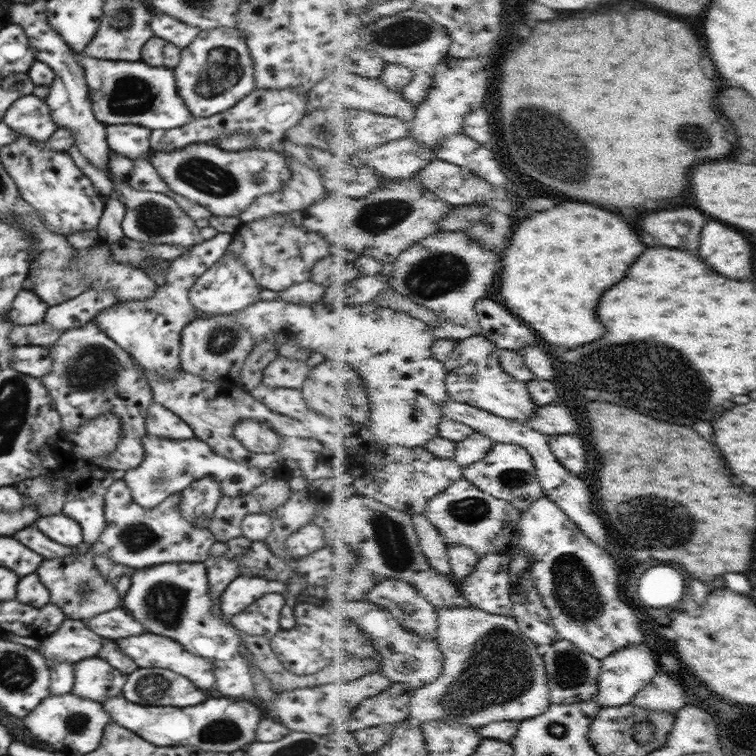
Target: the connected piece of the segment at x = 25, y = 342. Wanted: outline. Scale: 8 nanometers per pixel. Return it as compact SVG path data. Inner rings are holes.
M44 321L29 325L16 325L8 334L8 341L15 346L54 346L64 329L54 329Z

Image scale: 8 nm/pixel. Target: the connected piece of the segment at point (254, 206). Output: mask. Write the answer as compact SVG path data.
M294 158L288 160L288 166L294 172L290 176L290 182L286 182L282 190L274 194L258 196L244 212L239 214L242 222L252 222L272 214L292 213L324 198L326 188L322 182L322 174L318 170L308 170Z

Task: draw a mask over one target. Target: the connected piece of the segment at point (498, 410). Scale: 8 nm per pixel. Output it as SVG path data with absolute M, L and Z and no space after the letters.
M485 334L457 341L454 354L446 362L449 392L457 402L479 406L504 418L528 423L541 406L536 403L529 383L505 369L499 349Z

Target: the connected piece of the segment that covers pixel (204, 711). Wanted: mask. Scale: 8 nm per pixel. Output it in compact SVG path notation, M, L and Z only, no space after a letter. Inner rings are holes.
M122 694L107 698L101 702L111 720L142 736L144 740L156 746L190 746L196 750L233 753L244 749L256 740L259 722L265 717L264 709L257 703L246 700L216 696L207 698L196 706L179 709L178 707L151 707L134 704Z

